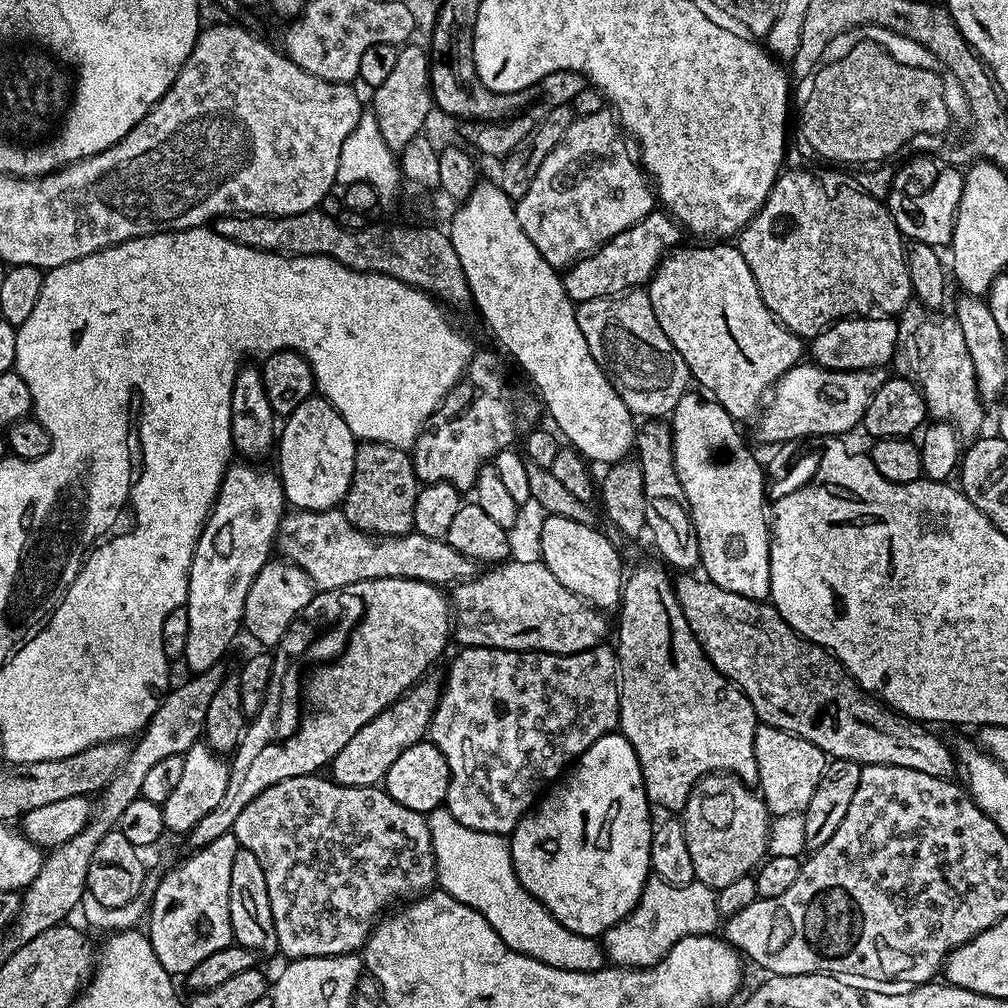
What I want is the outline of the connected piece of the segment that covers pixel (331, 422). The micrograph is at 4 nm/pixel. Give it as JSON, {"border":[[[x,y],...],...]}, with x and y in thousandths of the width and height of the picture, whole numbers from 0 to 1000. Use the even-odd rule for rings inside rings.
{"border":[[[312,391],[281,418],[276,429],[278,481],[291,505],[318,508],[340,501],[351,470],[354,436],[327,398]]]}

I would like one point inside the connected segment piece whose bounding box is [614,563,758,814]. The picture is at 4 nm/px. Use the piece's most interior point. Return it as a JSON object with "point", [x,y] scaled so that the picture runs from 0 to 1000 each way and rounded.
{"point":[680,714]}

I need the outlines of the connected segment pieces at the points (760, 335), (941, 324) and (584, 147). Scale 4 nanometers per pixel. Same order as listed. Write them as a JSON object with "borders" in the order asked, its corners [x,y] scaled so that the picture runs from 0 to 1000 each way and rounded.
{"borders":[[[[726,240],[707,242],[710,242],[707,246],[672,244],[666,247],[643,279],[641,289],[645,304],[649,304],[649,315],[653,315],[653,323],[657,323],[657,331],[665,335],[669,347],[677,351],[684,374],[689,380],[691,377],[695,381],[693,384],[705,396],[711,397],[727,417],[745,418],[755,404],[754,396],[757,393],[759,396],[760,390],[777,369],[795,360],[797,353],[794,352],[797,349],[799,352],[800,341],[795,334],[783,329],[763,308],[760,300],[756,300],[752,280],[748,280],[748,272],[744,272],[744,264],[740,264],[740,256],[736,256],[733,245]]],[[[903,300],[888,314],[891,339],[887,343],[883,361],[894,377],[908,381],[915,391],[921,413],[926,418],[943,421],[953,434],[968,435],[973,432],[978,402],[970,391],[966,359],[954,335],[954,323],[947,313],[920,306],[918,302]]],[[[610,110],[571,115],[558,141],[534,165],[526,188],[511,199],[514,224],[522,228],[522,236],[534,244],[534,252],[548,266],[563,267],[617,228],[628,226],[652,205],[648,184],[622,142]]]]}

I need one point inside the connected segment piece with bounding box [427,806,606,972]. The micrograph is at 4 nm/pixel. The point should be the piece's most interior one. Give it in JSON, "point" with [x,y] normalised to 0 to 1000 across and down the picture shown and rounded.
{"point":[473,861]}

